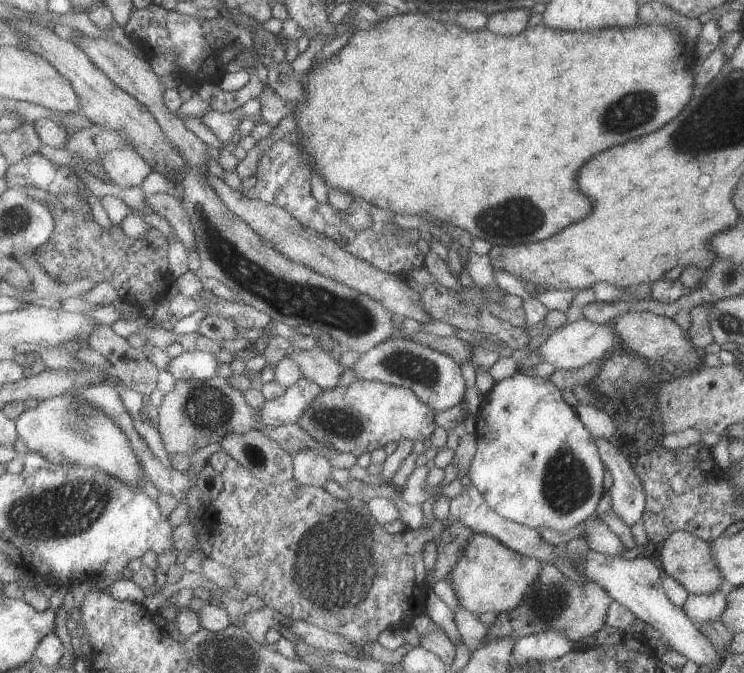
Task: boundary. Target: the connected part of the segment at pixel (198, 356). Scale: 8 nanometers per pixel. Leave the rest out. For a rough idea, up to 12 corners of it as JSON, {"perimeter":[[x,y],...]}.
{"perimeter":[[185,351],[168,370],[176,381],[204,382],[219,364],[212,352]]}

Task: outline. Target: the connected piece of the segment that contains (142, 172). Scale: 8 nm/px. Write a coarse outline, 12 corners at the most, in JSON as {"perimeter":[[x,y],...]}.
{"perimeter":[[133,148],[103,154],[103,168],[121,188],[141,186],[153,167]]}

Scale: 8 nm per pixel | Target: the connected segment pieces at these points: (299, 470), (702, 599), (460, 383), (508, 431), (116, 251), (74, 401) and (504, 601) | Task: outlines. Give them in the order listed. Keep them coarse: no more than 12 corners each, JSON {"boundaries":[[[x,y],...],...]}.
{"boundaries":[[[319,451],[292,453],[301,484],[322,487],[334,466]],[[724,585],[710,595],[688,595],[680,607],[694,625],[719,621]],[[391,338],[351,369],[412,390],[437,412],[463,401],[459,366]],[[517,372],[474,414],[467,476],[538,531],[595,514],[606,468],[554,384]],[[24,191],[48,205],[35,254],[60,283],[107,281],[138,307],[177,284],[168,237],[107,231],[77,192]],[[67,395],[16,425],[49,462],[98,467],[144,490],[146,470],[113,417]],[[472,532],[451,567],[460,607],[496,614],[541,566]]]}

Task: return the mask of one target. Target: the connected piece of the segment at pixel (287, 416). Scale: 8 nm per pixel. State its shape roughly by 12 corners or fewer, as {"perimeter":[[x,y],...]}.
{"perimeter":[[303,376],[286,393],[265,400],[260,420],[272,429],[297,423],[320,394]]}

